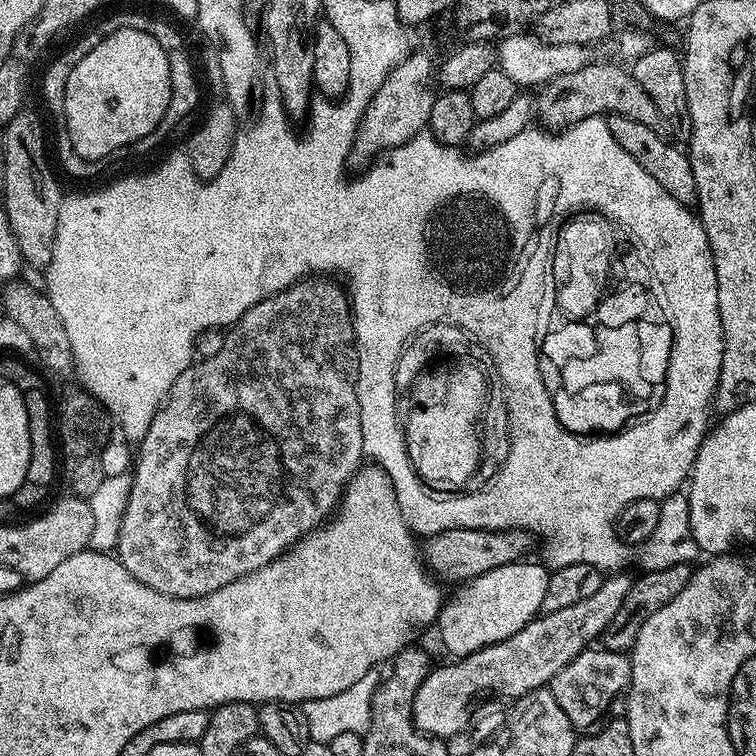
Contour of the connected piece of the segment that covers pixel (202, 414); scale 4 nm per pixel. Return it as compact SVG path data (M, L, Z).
M335 279L297 280L286 290L250 306L246 314L242 314L242 318L227 329L228 337L224 345L213 356L206 357L201 364L189 364L154 414L150 430L140 439L134 452L130 498L126 514L122 514L122 530L115 550L122 566L126 566L126 570L130 570L138 582L150 586L150 590L158 590L158 594L174 598L198 598L214 590L222 590L222 586L279 560L293 544L316 531L339 508L340 499L344 497L352 477L360 471L365 455L362 446L362 414L358 410L356 393L356 339L352 325L352 305L347 291L332 280Z

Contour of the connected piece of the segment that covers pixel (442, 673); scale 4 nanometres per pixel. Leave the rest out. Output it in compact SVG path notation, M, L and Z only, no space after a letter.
M628 574L609 575L591 598L575 606L566 606L566 610L544 612L522 626L518 634L510 634L510 638L502 642L461 655L453 659L456 660L453 664L433 667L414 694L412 721L417 730L437 738L456 735L469 727L480 704L488 700L515 702L534 690L551 685L554 674L558 674L562 666L574 662L578 654L599 641L612 627L634 581L632 576L624 575Z

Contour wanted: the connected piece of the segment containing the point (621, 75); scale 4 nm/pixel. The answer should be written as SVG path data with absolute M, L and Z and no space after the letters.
M593 62L582 70L574 70L574 74L562 74L562 78L554 78L543 85L539 89L540 97L537 95L534 100L539 123L548 130L563 130L591 116L621 116L634 118L634 122L642 122L642 126L659 129L662 121L658 106L654 106L654 98L638 86L627 67L616 64Z

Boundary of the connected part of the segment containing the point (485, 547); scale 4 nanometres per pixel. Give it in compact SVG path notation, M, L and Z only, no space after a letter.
M520 528L510 530L442 530L442 534L427 537L422 544L422 555L428 571L437 578L467 582L486 570L498 570L500 566L519 564L532 548L534 537L531 532Z

